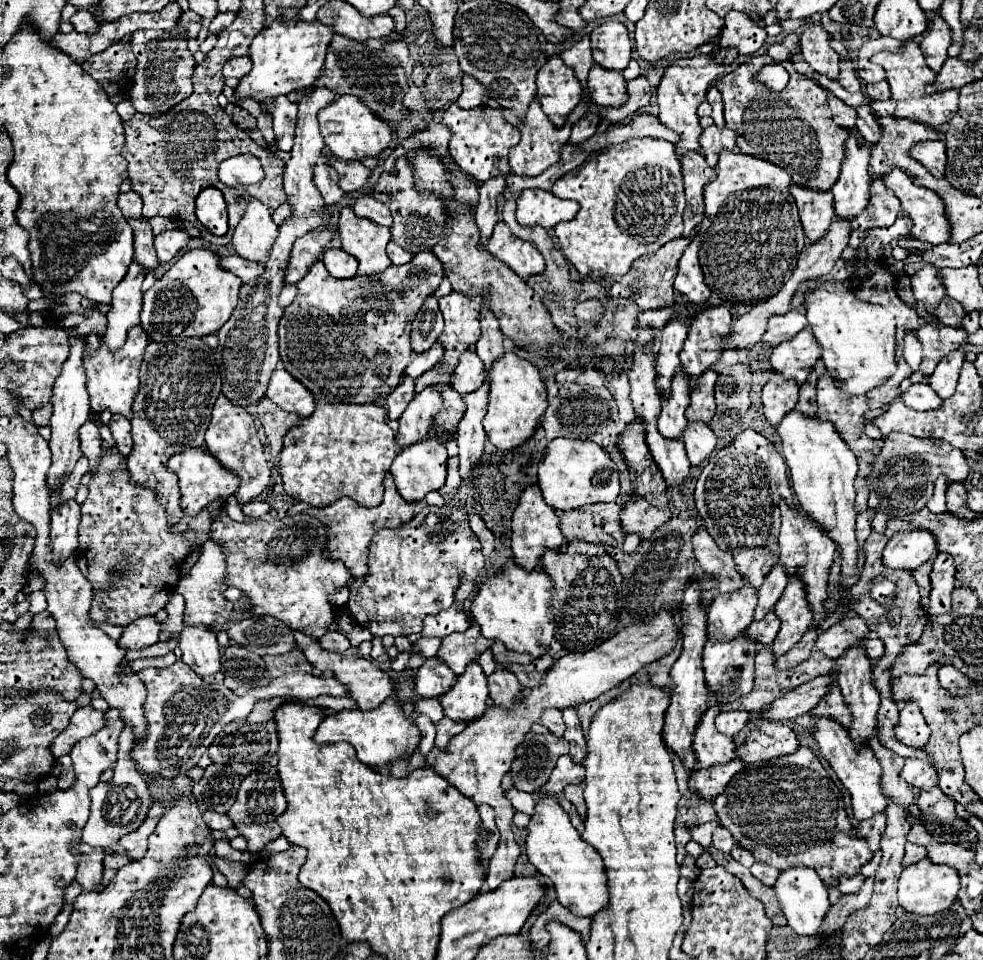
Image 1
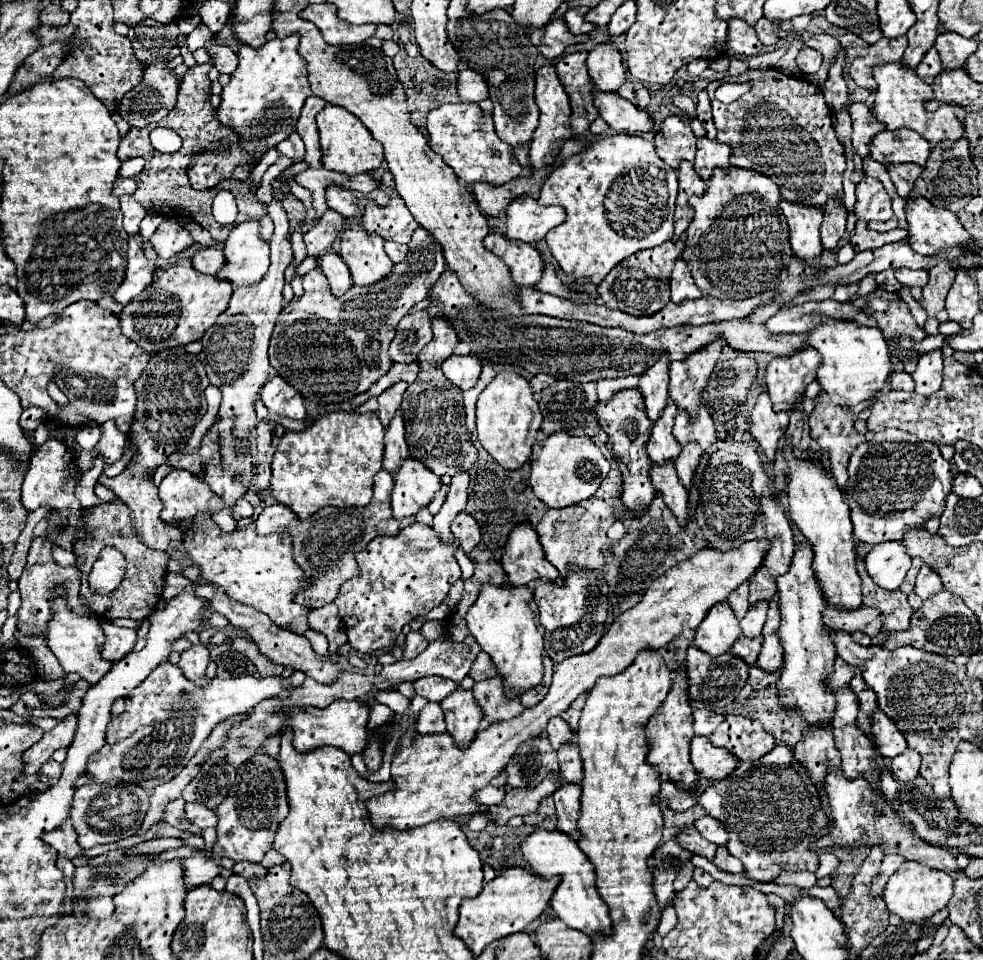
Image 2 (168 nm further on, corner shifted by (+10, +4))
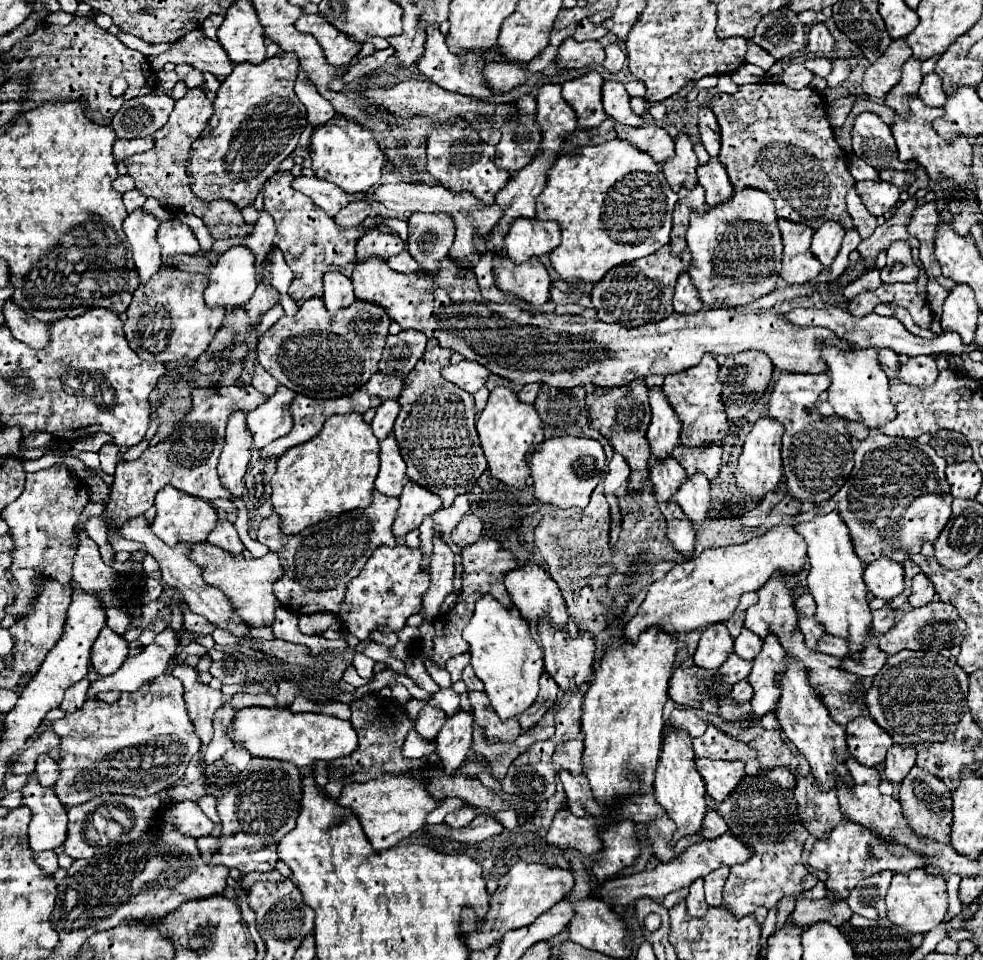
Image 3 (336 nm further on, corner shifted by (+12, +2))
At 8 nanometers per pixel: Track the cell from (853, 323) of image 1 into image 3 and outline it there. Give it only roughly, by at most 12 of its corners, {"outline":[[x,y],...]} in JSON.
{"outline":[[823,347],[837,417],[897,417],[875,349]]}

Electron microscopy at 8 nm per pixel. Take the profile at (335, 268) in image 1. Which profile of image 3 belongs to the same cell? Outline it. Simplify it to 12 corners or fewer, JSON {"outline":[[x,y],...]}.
{"outline":[[339,271],[323,277],[323,303],[331,315],[355,301],[351,281]]}

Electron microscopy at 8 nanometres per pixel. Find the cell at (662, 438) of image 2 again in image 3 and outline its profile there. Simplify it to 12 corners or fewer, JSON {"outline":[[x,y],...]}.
{"outline":[[673,457],[653,461],[651,491],[659,505],[683,485],[685,469]]}

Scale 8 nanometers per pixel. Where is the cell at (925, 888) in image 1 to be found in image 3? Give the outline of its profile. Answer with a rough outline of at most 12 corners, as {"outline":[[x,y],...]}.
{"outline":[[899,873],[885,895],[887,917],[929,933],[945,919],[943,877]]}

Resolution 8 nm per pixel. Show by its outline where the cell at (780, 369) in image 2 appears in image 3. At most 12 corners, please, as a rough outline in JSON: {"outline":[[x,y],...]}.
{"outline":[[781,373],[769,417],[785,425],[787,493],[819,505],[853,469],[849,437],[823,423],[829,373]]}

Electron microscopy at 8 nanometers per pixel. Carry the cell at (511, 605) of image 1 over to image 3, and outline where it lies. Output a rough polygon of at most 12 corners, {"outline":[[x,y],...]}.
{"outline":[[491,595],[463,639],[501,721],[535,703],[543,653]]}

